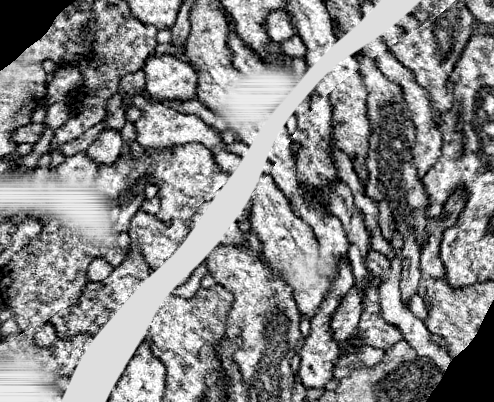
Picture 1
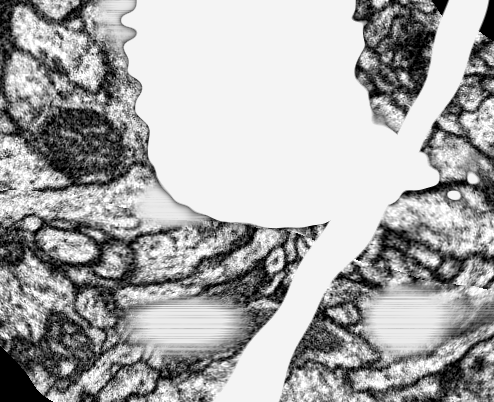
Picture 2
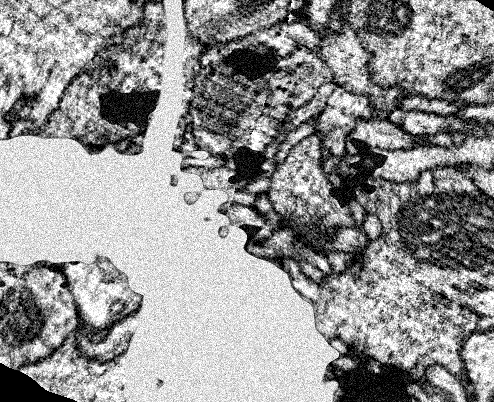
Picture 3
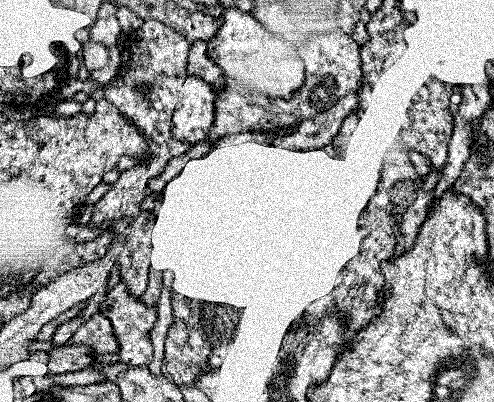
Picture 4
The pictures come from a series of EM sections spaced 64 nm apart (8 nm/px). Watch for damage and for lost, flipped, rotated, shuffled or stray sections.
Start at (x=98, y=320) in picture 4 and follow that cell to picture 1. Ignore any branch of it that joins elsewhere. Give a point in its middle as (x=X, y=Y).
(x=344, y=321)

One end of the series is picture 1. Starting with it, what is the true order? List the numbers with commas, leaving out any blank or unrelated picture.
1, 2, 4, 3

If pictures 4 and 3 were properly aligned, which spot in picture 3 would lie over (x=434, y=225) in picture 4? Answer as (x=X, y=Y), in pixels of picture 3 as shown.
(x=18, y=79)

